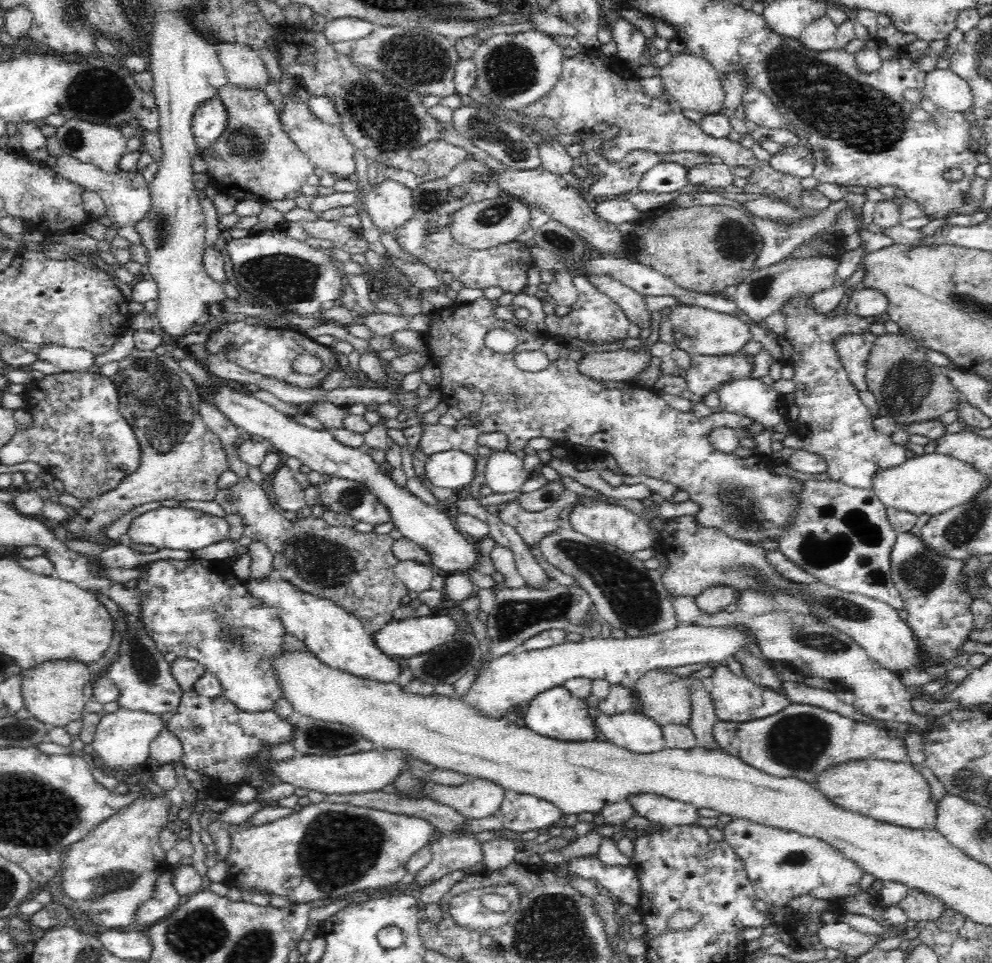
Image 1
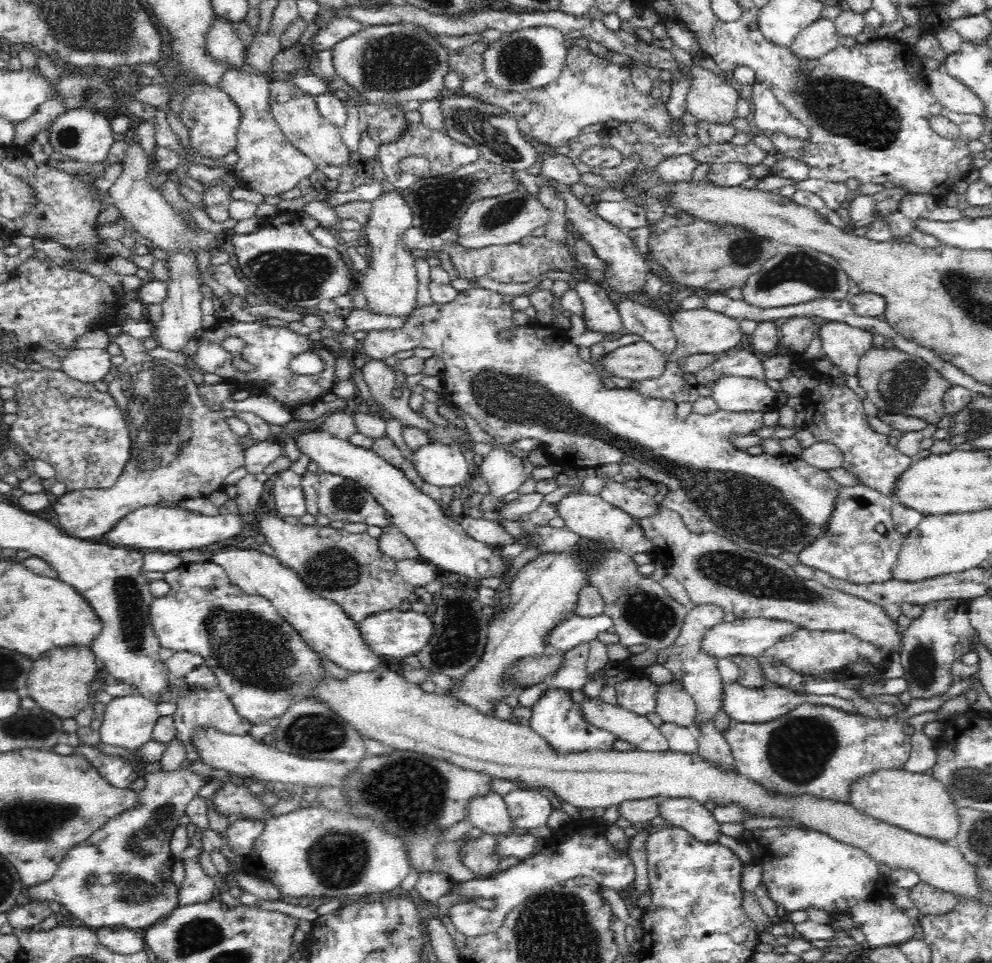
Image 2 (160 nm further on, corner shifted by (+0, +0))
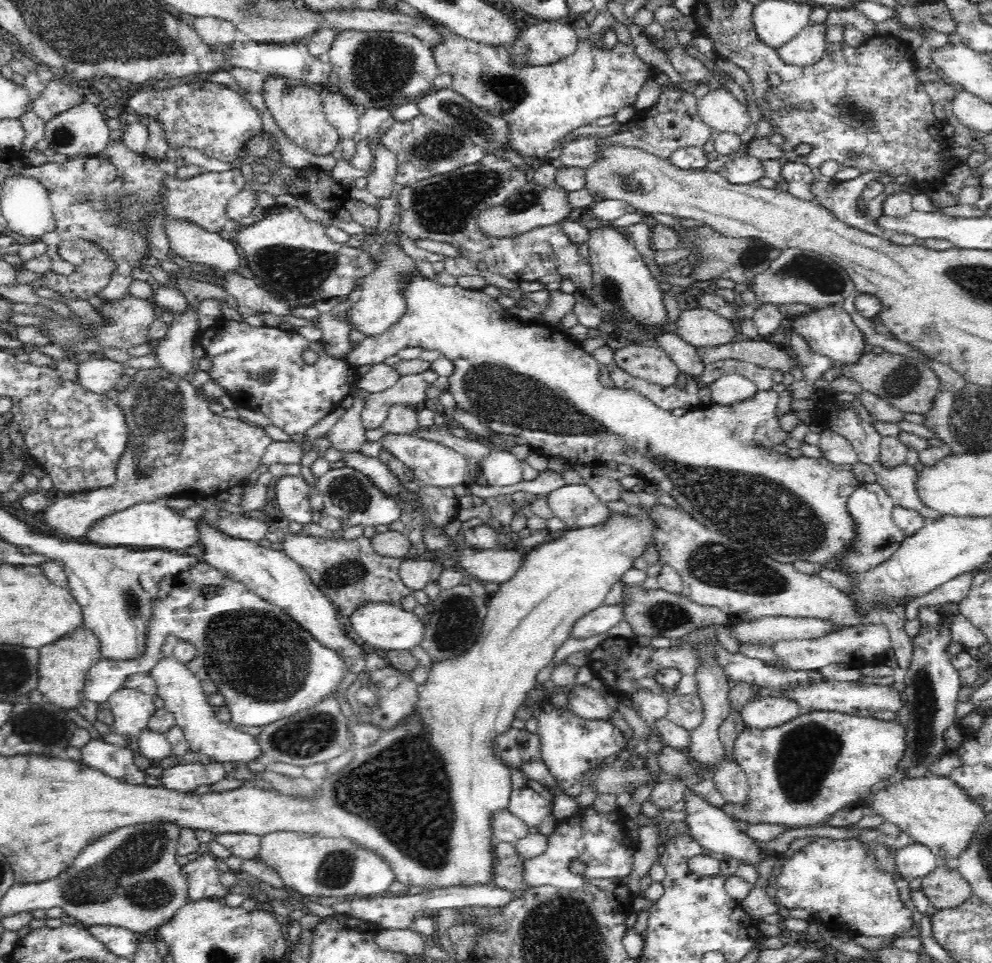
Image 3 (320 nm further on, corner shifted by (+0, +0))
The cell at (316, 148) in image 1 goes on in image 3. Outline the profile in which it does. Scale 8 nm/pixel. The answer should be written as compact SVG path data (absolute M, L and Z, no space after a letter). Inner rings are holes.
M277 75L264 76L263 106L268 108L276 126L284 136L296 146L304 148L316 156L330 156L341 140L337 128L332 126L323 111L321 96L318 91L299 82L292 83L288 78Z

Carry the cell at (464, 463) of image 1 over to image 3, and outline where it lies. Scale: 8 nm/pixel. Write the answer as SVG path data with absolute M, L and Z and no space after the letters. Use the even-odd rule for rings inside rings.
M390 432L380 435L378 441L383 448L388 449L390 453L400 459L409 469L412 469L417 480L420 480L424 485L453 488L458 485L466 485L466 482L469 481L466 457L460 454L460 451L452 449L452 447L420 436L392 434Z

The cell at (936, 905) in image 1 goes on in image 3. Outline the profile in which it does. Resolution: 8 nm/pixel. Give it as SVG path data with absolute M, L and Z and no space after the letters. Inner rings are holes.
M944 865L923 877L921 889L928 898L930 911L956 908L972 895L971 886L957 869Z

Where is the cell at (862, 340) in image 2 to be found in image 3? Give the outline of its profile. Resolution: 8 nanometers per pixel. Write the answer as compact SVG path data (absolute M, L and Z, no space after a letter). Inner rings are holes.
M841 303L818 307L818 310L806 314L806 316L792 316L790 324L792 324L794 332L798 332L803 338L806 338L810 347L817 354L828 356L828 358L846 366L858 362L867 345L863 330L856 326L853 318L843 309Z

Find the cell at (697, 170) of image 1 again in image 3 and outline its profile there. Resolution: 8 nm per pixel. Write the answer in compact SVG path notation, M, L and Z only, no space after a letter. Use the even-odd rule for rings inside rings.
M739 154L730 158L729 161L722 164L718 172L730 184L757 184L758 180L764 177L761 161L747 154Z

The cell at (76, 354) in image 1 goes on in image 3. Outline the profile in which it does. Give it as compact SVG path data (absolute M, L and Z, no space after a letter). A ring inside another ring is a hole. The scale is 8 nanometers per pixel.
M102 355L78 361L77 365L77 381L86 390L103 395L114 388L116 379L126 372L120 362L108 360Z

